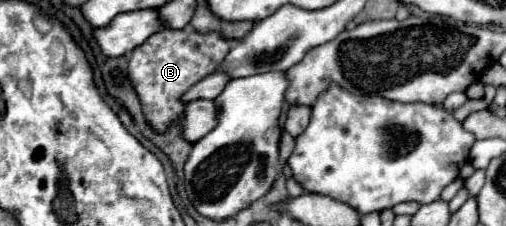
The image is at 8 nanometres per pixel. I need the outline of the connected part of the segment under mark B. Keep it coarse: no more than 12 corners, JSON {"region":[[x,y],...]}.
{"region":[[190,27],[132,51],[128,77],[164,133],[180,95],[226,57],[228,41]]}

